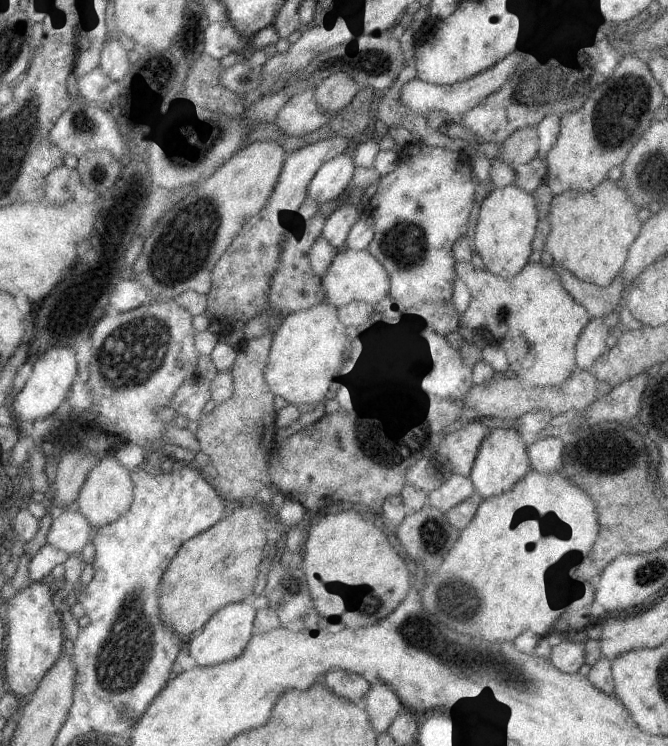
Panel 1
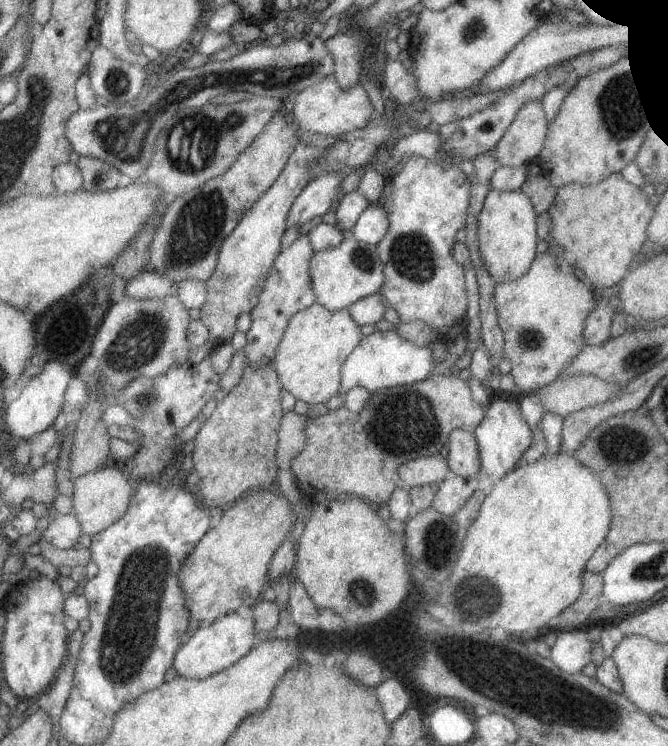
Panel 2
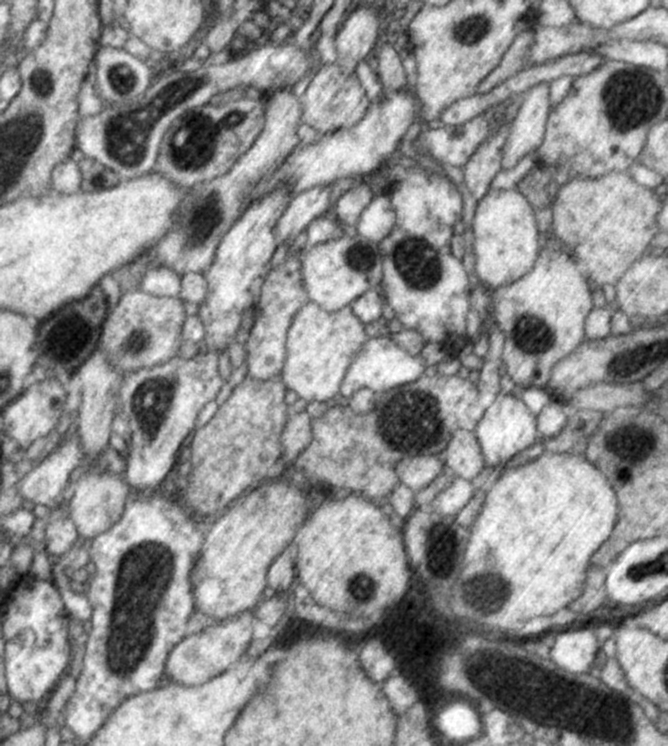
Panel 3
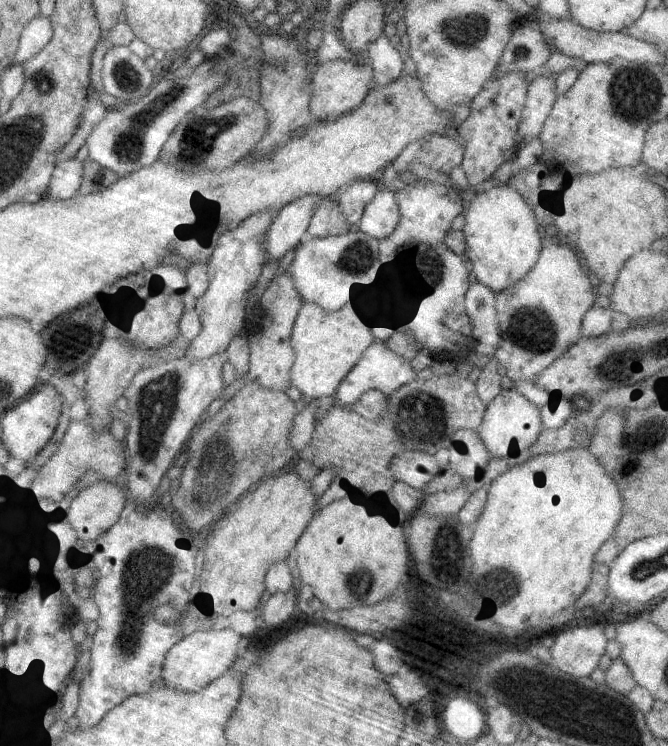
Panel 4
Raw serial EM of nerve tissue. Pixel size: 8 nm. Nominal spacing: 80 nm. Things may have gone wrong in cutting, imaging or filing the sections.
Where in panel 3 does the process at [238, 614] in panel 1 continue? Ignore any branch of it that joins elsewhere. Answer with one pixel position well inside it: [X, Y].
[196, 660]

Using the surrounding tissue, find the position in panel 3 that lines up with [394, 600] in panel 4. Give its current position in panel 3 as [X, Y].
[394, 600]

